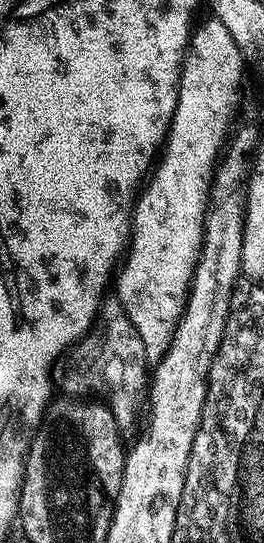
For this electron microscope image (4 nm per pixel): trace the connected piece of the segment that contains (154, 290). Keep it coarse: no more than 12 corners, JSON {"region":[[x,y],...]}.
{"region":[[192,30],[115,277],[144,358],[185,313],[247,58]]}

